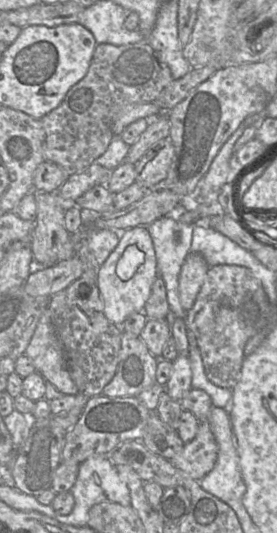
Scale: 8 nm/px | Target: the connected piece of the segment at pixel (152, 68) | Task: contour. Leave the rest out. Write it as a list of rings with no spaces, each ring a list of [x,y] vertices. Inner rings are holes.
[[[148,41],[127,45],[97,44],[87,74],[70,88],[57,108],[40,119],[45,130],[45,161],[59,165],[69,176],[84,170],[109,146],[114,137],[112,123],[115,116],[129,104],[153,102],[173,80],[168,65],[158,58]]]

